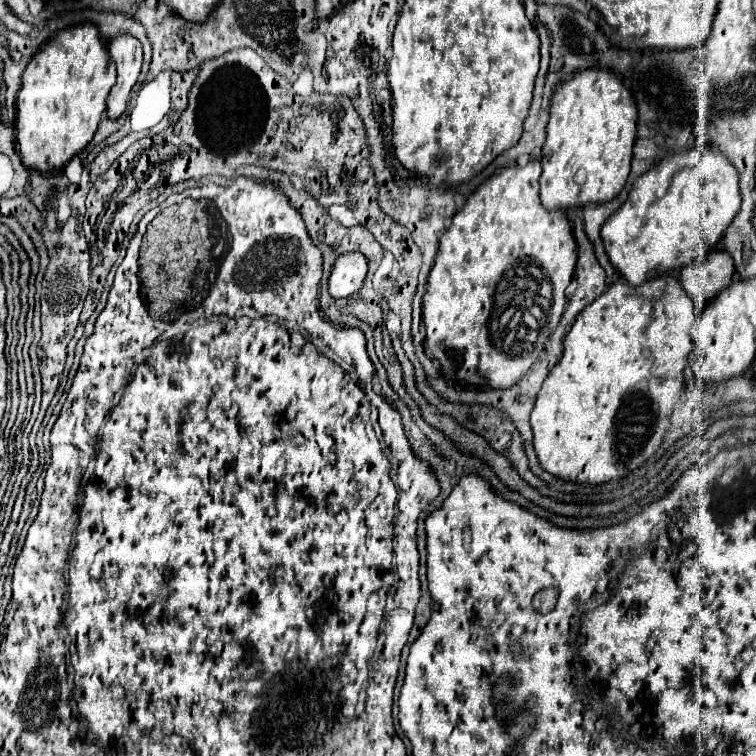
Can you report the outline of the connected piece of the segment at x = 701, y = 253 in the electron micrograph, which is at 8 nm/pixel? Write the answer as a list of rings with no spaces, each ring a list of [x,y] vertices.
[[[714,146],[692,148],[688,152],[678,152],[660,160],[652,170],[644,172],[636,182],[632,192],[628,194],[626,204],[604,222],[602,236],[606,254],[612,266],[628,280],[630,286],[640,286],[660,274],[668,274],[676,268],[684,268],[686,264],[704,258],[716,242],[724,236],[726,228],[734,220],[740,210],[740,184],[738,172],[728,162],[728,158],[716,150]]]

